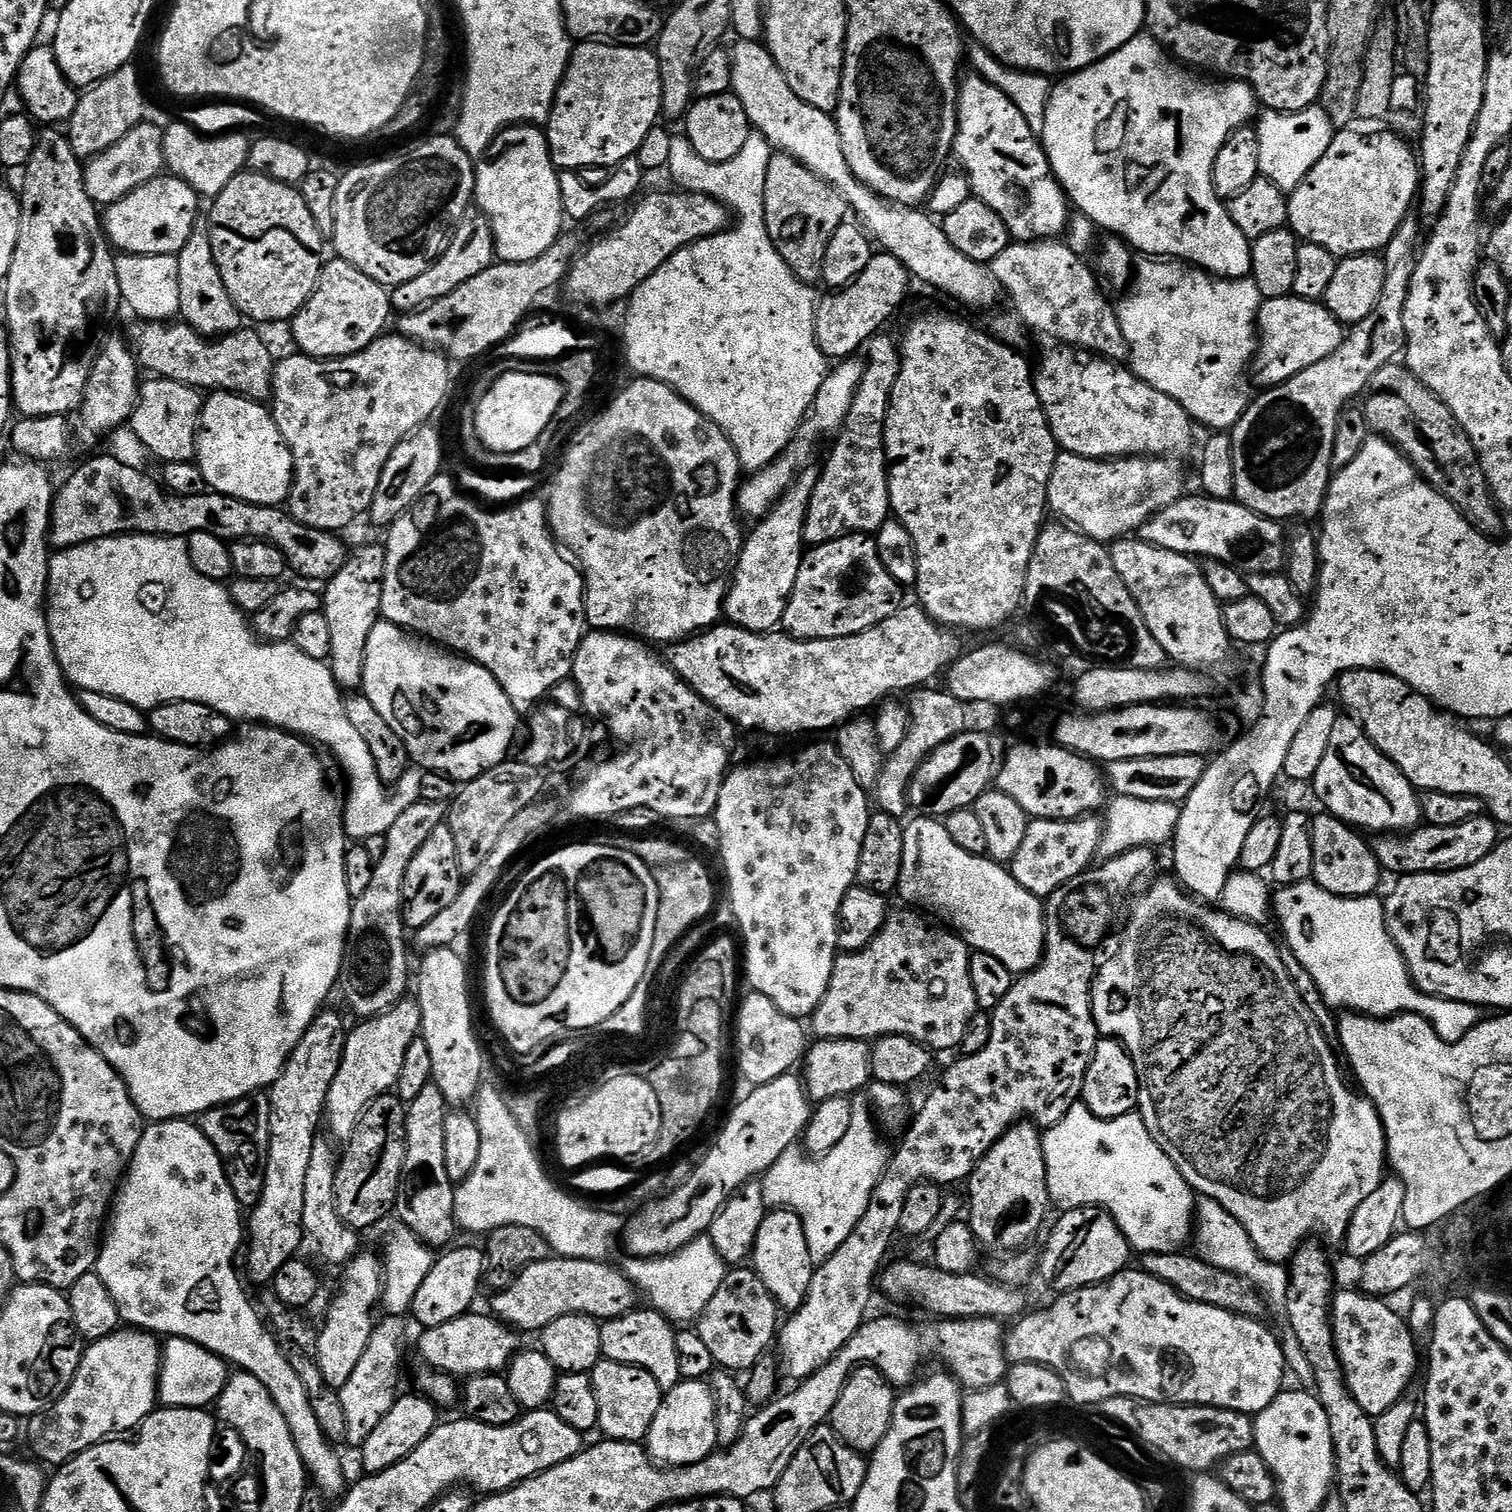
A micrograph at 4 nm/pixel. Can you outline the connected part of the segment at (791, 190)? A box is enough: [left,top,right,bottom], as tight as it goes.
[766,152,848,284]

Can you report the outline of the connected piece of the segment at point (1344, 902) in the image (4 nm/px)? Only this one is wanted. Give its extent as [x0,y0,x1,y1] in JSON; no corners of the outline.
[1274,882,1477,1042]

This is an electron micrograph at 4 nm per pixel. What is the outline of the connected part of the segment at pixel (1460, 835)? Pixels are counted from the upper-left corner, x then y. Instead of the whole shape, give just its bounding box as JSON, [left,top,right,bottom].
[1374,814,1498,875]

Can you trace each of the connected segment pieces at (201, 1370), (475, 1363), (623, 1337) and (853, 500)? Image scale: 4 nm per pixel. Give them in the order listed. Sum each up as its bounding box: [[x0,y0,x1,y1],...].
[[159,1336,230,1409],[419,1314,522,1378],[600,1310,682,1390],[804,334,900,546]]

